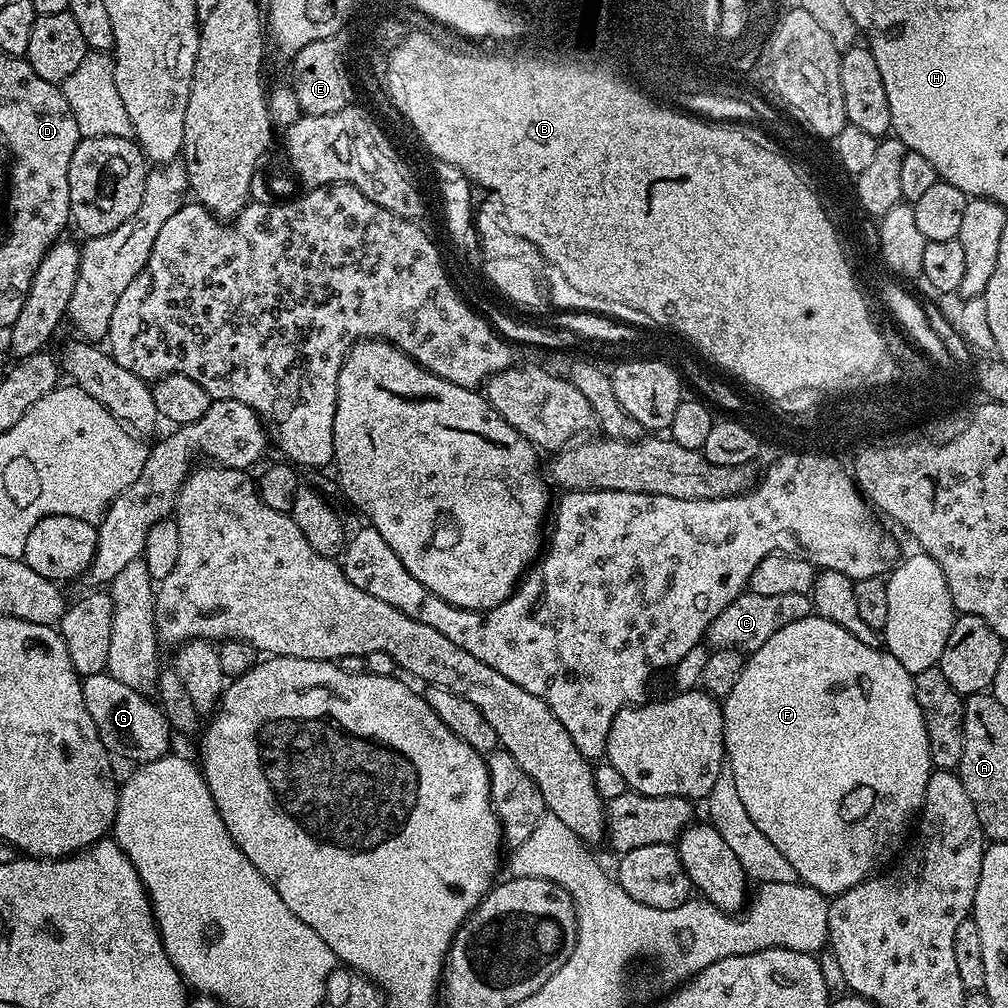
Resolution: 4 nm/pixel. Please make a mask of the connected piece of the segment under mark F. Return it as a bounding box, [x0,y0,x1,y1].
[722,614,934,898]

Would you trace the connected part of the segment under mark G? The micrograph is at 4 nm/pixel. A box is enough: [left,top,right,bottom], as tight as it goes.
[82,670,174,762]

